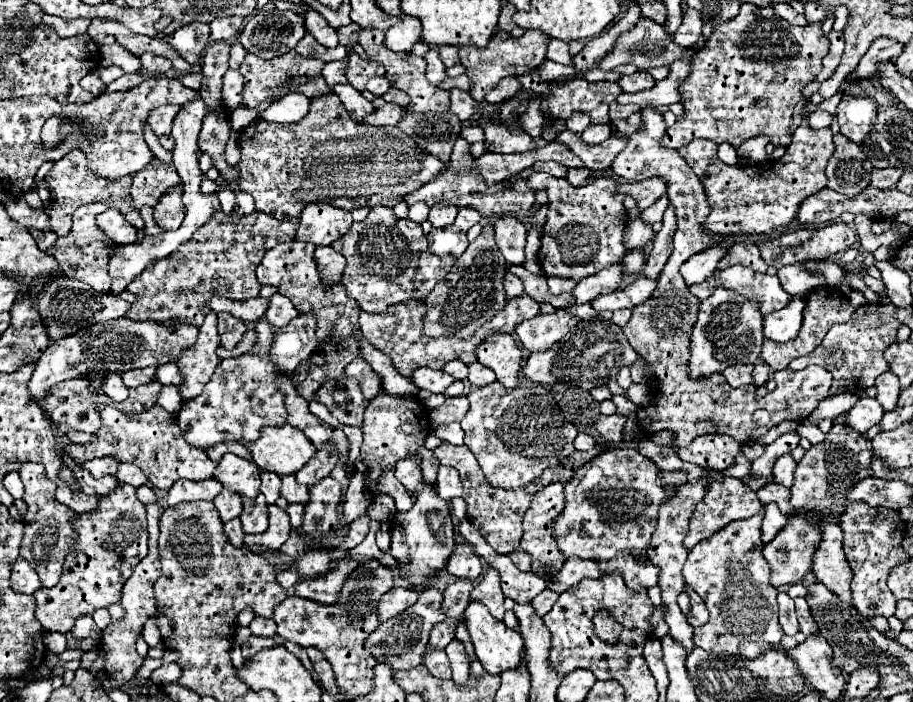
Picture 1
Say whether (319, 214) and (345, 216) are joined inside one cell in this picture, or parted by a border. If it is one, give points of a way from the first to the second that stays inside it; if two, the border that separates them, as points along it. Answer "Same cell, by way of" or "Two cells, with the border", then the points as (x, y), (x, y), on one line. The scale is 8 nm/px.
Same cell, by way of (330, 216)

